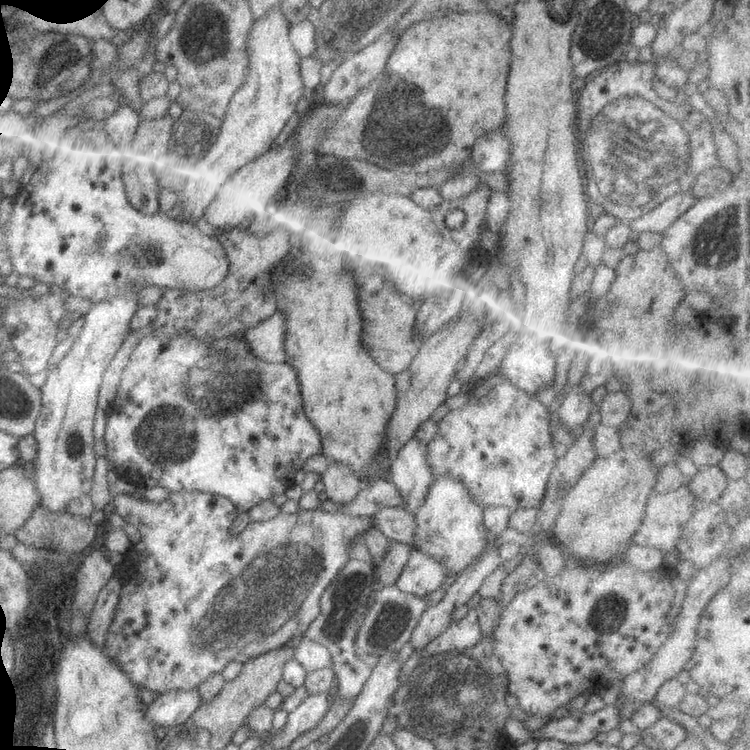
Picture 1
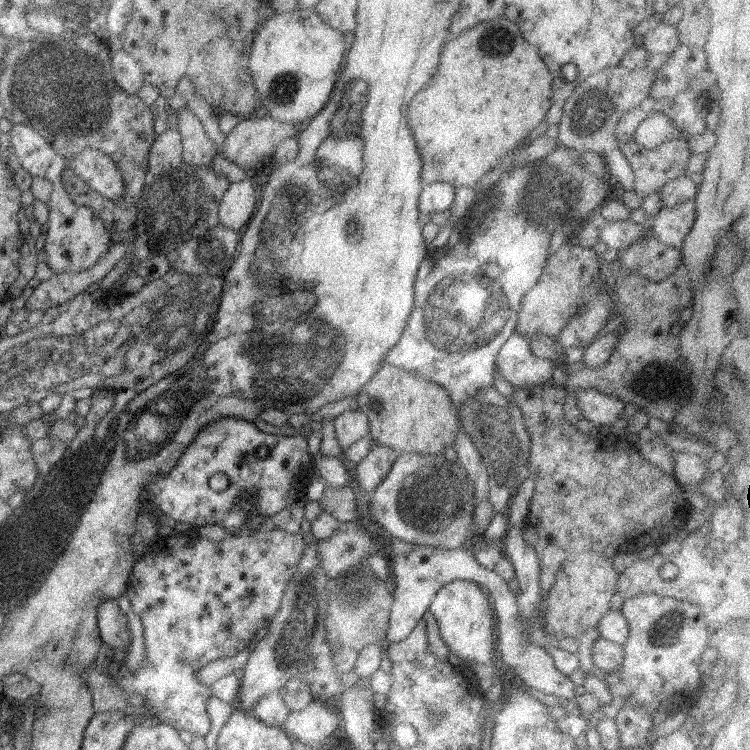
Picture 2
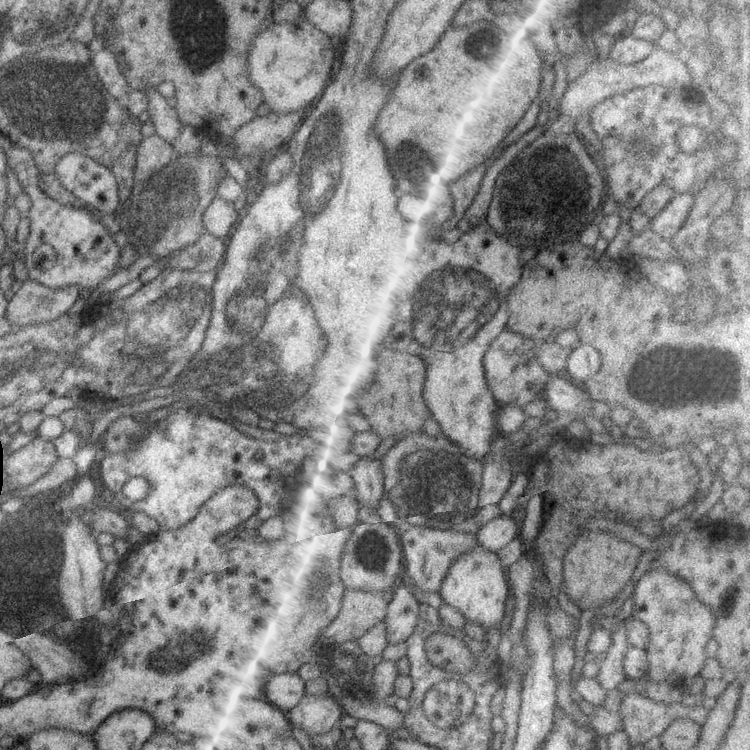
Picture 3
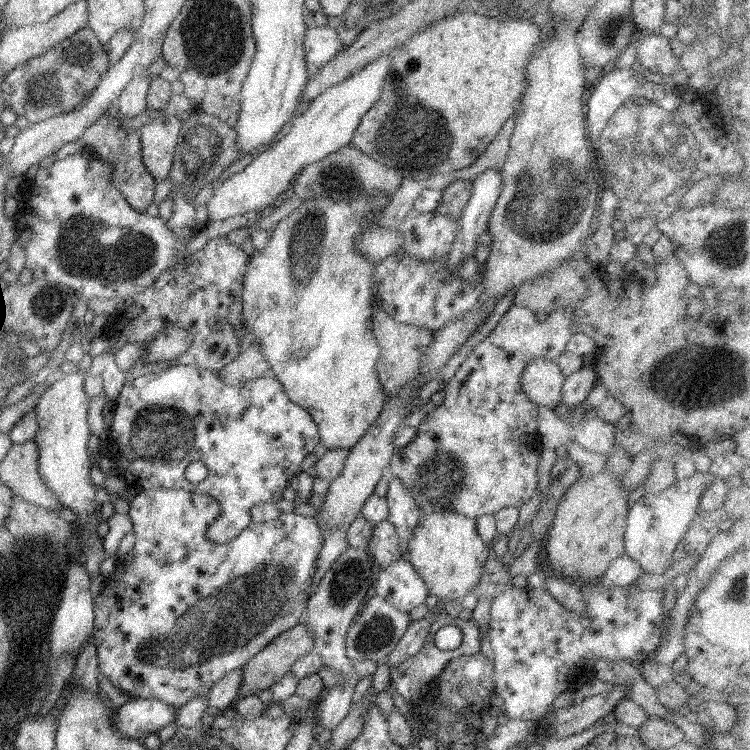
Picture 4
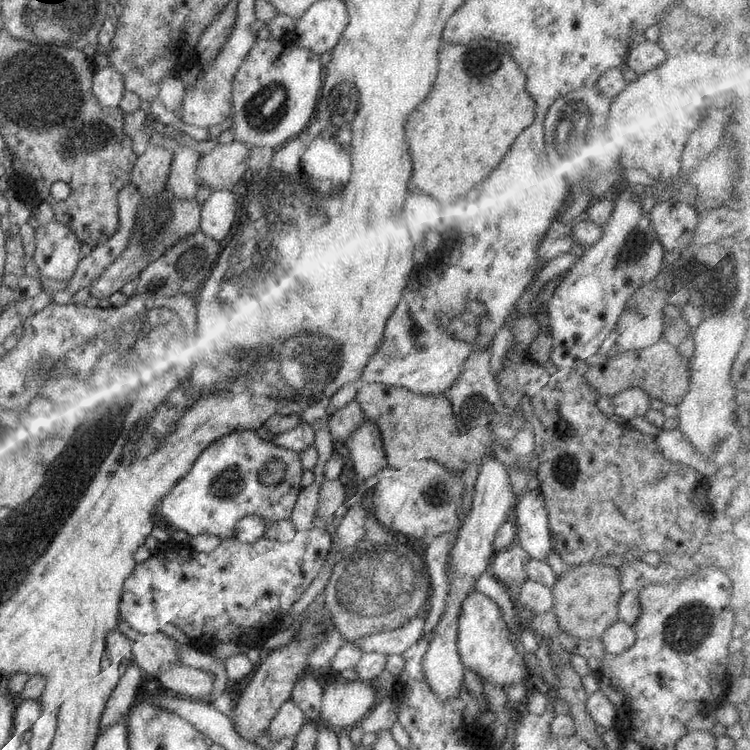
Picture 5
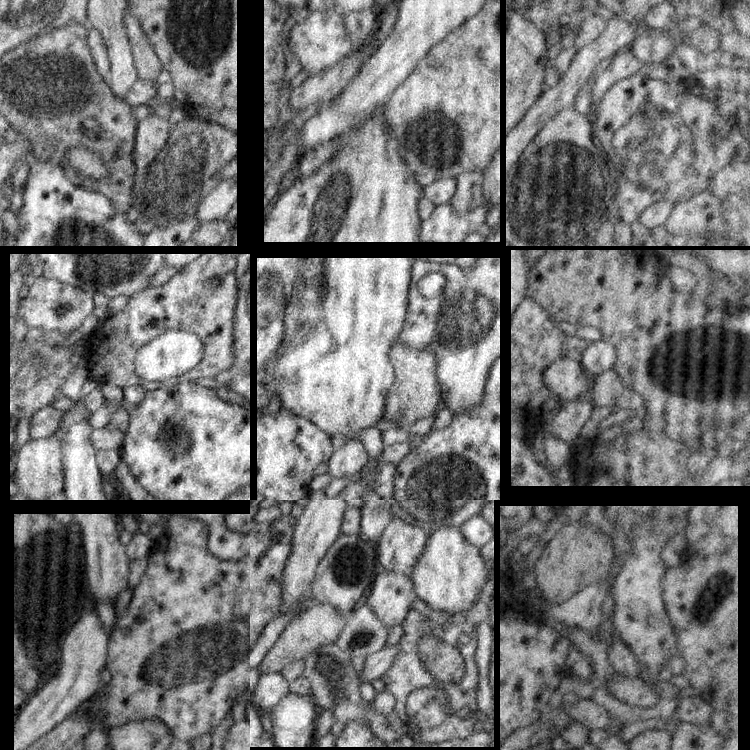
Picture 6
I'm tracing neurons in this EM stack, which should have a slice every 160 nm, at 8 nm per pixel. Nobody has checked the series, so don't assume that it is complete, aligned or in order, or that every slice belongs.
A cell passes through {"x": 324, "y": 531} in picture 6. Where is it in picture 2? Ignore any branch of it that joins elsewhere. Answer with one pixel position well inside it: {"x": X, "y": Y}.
{"x": 296, "y": 646}

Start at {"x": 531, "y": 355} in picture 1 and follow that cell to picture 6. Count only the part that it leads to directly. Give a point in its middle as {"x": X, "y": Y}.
{"x": 566, "y": 377}

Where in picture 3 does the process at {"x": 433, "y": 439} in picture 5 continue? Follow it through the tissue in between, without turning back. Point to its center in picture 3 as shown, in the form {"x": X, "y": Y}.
{"x": 394, "y": 404}

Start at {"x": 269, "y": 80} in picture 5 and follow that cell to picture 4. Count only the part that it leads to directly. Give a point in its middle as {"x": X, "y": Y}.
{"x": 322, "y": 44}

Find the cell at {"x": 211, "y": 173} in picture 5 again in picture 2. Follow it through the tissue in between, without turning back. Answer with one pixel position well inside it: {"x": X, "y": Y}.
{"x": 252, "y": 142}

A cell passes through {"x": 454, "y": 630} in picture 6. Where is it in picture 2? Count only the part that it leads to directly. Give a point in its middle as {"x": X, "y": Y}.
{"x": 444, "y": 706}

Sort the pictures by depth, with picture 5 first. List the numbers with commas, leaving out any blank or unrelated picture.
5, 2, 3, 6, 4, 1

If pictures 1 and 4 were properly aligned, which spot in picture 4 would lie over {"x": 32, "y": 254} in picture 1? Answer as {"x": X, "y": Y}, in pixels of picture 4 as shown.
{"x": 25, "y": 252}

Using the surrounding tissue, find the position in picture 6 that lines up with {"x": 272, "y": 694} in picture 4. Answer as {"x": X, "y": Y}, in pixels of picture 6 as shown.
{"x": 265, "y": 690}

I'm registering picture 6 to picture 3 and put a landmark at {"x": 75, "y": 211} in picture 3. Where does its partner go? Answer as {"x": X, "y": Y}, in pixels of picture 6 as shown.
{"x": 75, "y": 197}

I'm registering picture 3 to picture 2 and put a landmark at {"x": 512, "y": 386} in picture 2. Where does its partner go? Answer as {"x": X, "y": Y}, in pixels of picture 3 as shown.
{"x": 505, "y": 383}

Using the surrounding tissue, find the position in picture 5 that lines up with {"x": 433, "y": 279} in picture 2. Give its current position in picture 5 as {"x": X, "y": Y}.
{"x": 429, "y": 283}

